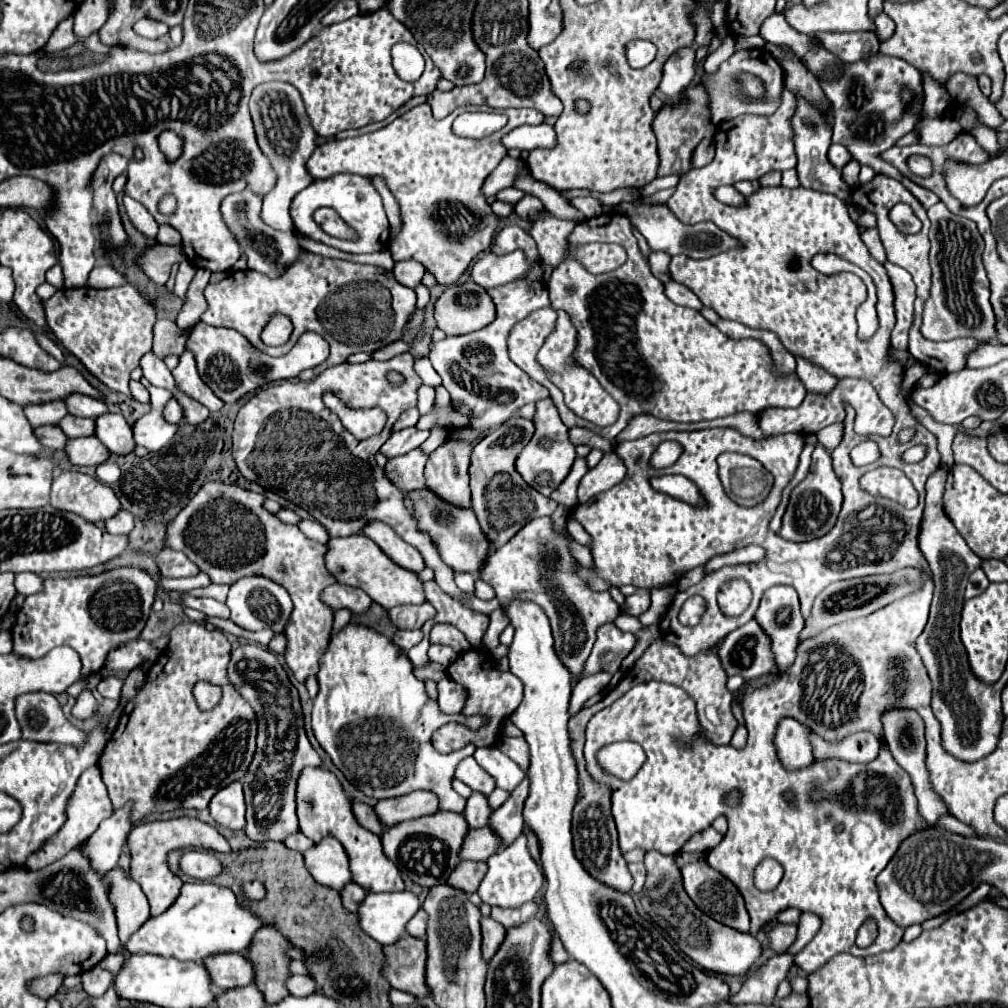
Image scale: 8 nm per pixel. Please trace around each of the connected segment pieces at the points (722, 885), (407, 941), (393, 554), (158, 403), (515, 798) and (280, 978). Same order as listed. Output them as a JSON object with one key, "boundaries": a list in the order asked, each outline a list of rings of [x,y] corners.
{"boundaries":[[[[693,862],[687,864],[685,868],[681,868],[683,874],[683,888],[689,894],[689,898],[695,902],[695,906],[705,912],[709,918],[739,930],[739,932],[749,932],[749,916],[745,912],[745,904],[741,900],[741,894],[737,892],[737,888],[733,888],[733,884],[729,884],[729,880],[725,880],[717,870],[713,870],[709,864],[705,862]]],[[[405,936],[395,944],[383,946],[385,980],[403,992],[413,996],[427,996],[425,988],[425,940]]],[[[381,522],[369,524],[369,528],[365,528],[363,534],[371,538],[397,566],[417,574],[425,568],[423,556],[417,552],[417,548],[413,548],[411,544],[405,544],[387,524],[381,524]]],[[[152,385],[147,389],[150,394],[151,412],[141,416],[131,426],[131,430],[133,430],[133,440],[137,446],[145,446],[147,450],[157,450],[169,444],[169,440],[177,432],[177,426],[169,424],[163,418],[164,406],[172,398],[172,393]]],[[[525,778],[509,796],[509,800],[491,812],[489,826],[501,840],[501,850],[523,834],[523,802],[529,794],[529,780]]],[[[269,926],[261,928],[247,948],[245,958],[253,964],[255,986],[263,992],[267,1004],[275,1004],[289,994],[283,986],[285,976],[289,976],[289,958],[283,954],[287,948],[291,944]]]]}

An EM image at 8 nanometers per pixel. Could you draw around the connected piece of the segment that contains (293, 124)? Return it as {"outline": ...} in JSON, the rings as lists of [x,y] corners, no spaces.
{"outline":[[[285,82],[259,84],[251,94],[249,110],[251,110],[253,124],[255,124],[257,144],[259,144],[261,152],[269,158],[271,168],[277,176],[275,188],[263,198],[261,216],[263,216],[265,224],[269,224],[271,228],[289,232],[289,230],[293,230],[293,222],[291,222],[291,216],[289,216],[291,200],[295,198],[297,192],[307,188],[313,180],[307,172],[305,162],[309,160],[311,152],[315,150],[317,134],[309,126],[309,118],[305,114],[303,100],[301,100],[299,92],[291,84],[285,84]]]}

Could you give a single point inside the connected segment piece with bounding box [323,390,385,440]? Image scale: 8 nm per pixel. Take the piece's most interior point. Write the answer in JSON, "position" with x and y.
{"position":[363,423]}

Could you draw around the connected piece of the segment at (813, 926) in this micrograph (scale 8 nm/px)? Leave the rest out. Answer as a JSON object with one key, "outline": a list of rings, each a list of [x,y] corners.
{"outline":[[[801,914],[799,916],[799,922],[797,922],[797,942],[793,942],[791,946],[789,946],[789,954],[797,954],[801,948],[805,948],[805,944],[809,944],[809,940],[817,934],[817,928],[819,928],[819,920],[817,920],[817,916],[813,916],[813,914]]]}

